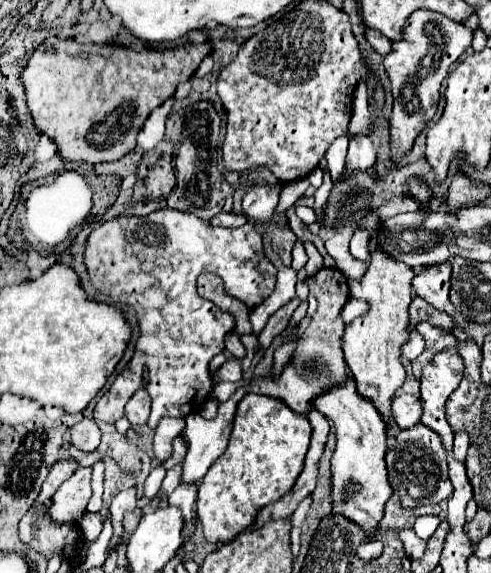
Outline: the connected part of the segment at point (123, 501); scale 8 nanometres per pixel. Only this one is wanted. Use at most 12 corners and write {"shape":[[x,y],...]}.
{"shape":[[136,486],[118,492],[110,504],[114,536],[126,538],[122,520],[136,508]]}

